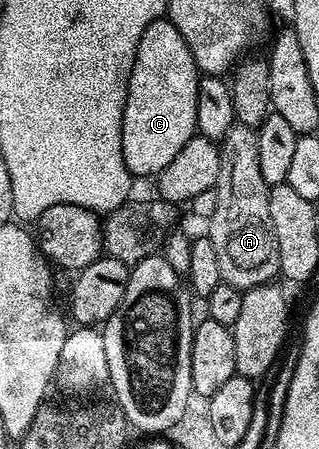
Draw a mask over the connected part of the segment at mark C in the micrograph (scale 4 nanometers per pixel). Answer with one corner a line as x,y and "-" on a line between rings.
166,18
154,20
149,26
145,26
145,34
141,34
141,42
137,46
137,58
133,62
133,70
129,78
129,86
127,87
127,101
125,102
125,110
123,111
123,133
121,134
121,150
125,158
125,166
131,171
132,177
151,176
158,177
161,170
165,170
165,166
169,166
169,162
173,162
173,158
177,158
181,146
185,146
185,142
189,142
189,138
196,135
197,132
197,94
199,93
199,81
201,73
195,64
193,54
189,50
189,46
185,46
185,38
181,38
181,30
177,30
177,26
173,26
173,22

